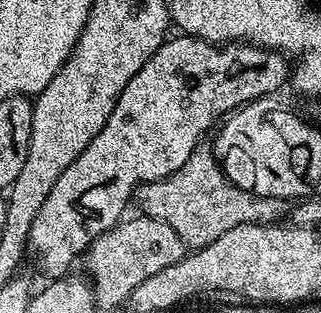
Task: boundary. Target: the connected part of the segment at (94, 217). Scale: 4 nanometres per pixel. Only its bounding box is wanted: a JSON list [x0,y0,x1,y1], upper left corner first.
[28,34,291,278]

